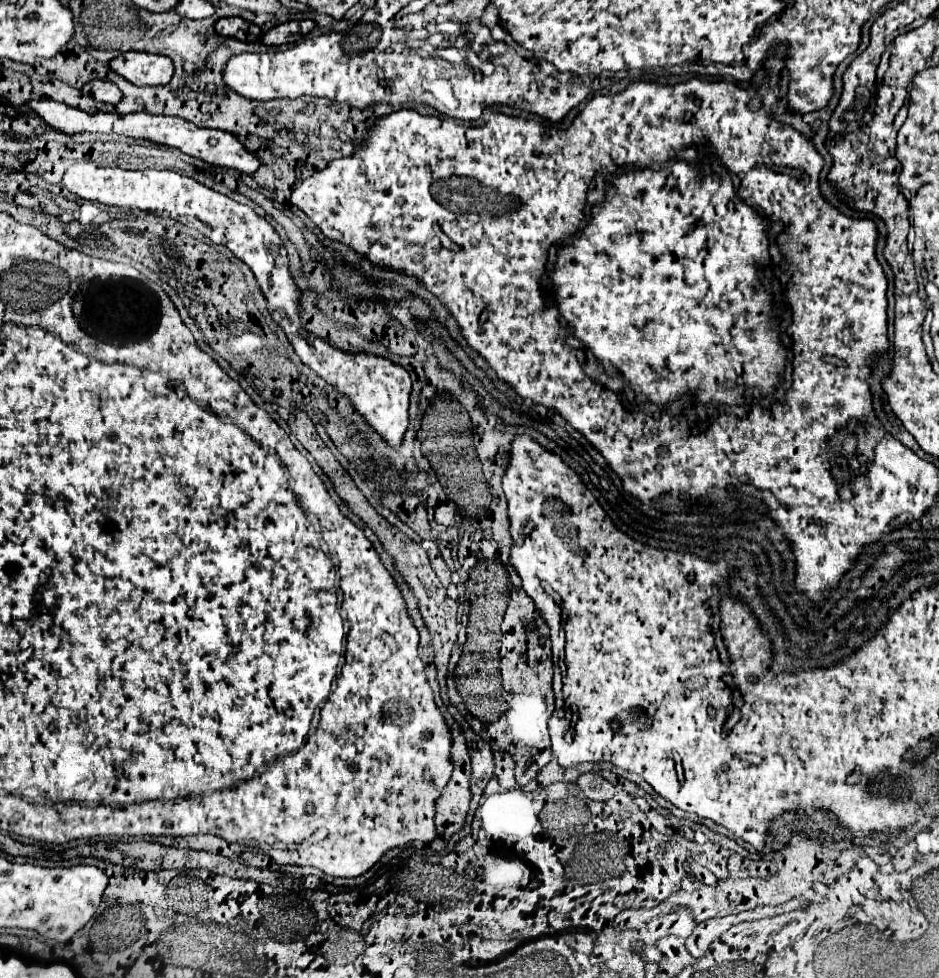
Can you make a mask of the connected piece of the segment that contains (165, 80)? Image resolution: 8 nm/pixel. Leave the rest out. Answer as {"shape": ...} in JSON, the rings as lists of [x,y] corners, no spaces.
{"shape":[[[128,51],[118,55],[110,61],[110,67],[136,87],[168,85],[174,75],[174,63],[170,57],[140,51]]]}

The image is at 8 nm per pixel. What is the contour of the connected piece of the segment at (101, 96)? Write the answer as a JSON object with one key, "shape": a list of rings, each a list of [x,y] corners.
{"shape":[[[94,79],[94,81],[88,81],[84,85],[84,95],[88,97],[94,97],[96,101],[102,101],[102,103],[120,103],[122,99],[122,91],[110,83],[110,81],[104,81],[104,79]]]}

